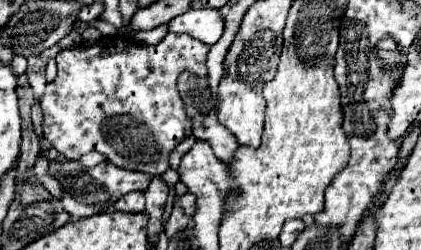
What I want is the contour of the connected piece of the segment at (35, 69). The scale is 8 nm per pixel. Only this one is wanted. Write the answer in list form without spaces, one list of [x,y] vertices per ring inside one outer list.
[[[55,44],[55,46],[51,46],[51,48],[47,48],[47,50],[43,50],[39,56],[31,56],[31,58],[27,58],[27,62],[29,62],[29,66],[27,66],[27,78],[29,78],[29,84],[31,84],[31,88],[33,88],[33,96],[35,96],[35,102],[43,96],[43,88],[45,88],[45,64],[49,62],[49,58],[53,58],[53,56],[57,56],[61,52],[61,48],[59,48],[59,44]]]

